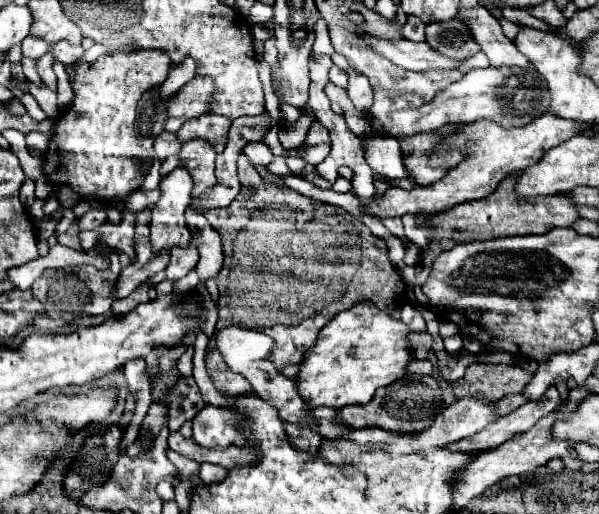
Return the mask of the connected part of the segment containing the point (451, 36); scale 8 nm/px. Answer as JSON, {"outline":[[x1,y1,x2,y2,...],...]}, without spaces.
{"outline":[[460,18,430,22,426,26,426,42,430,42,430,46,440,54,458,60,480,52,478,42,474,42,474,36,470,34,470,28]]}

